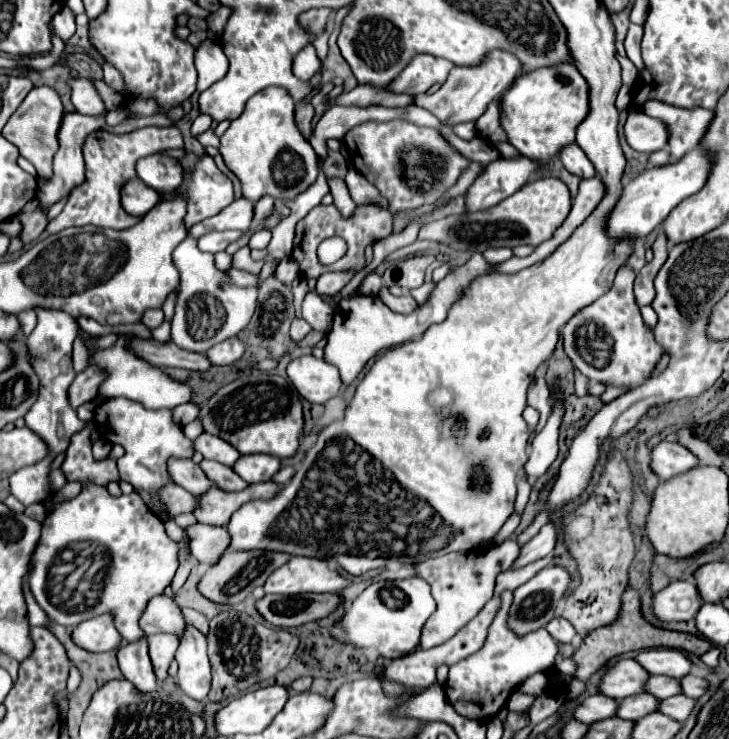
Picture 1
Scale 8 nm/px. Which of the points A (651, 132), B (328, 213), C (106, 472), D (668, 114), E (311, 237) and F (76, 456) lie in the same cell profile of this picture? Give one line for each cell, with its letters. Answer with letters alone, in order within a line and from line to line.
A
B E
C F
D

